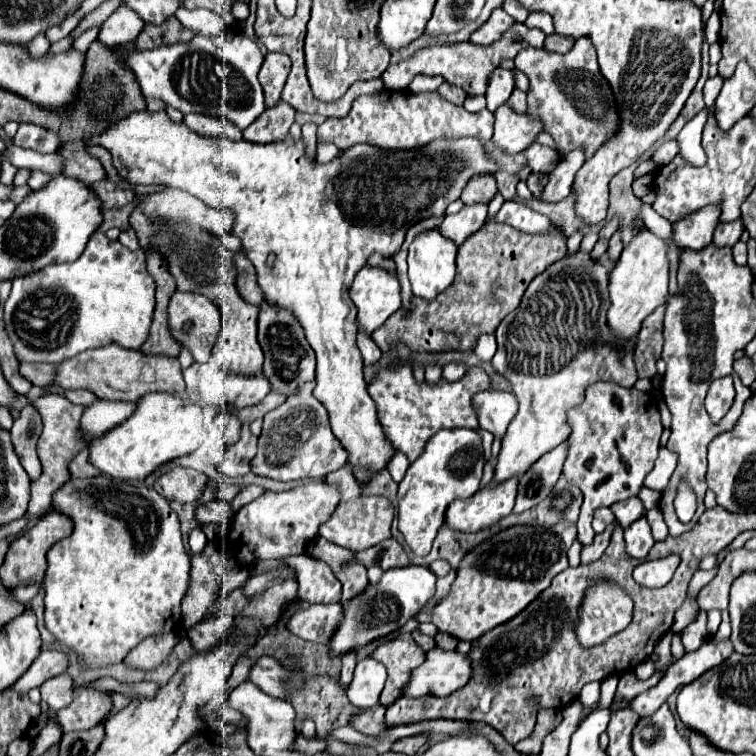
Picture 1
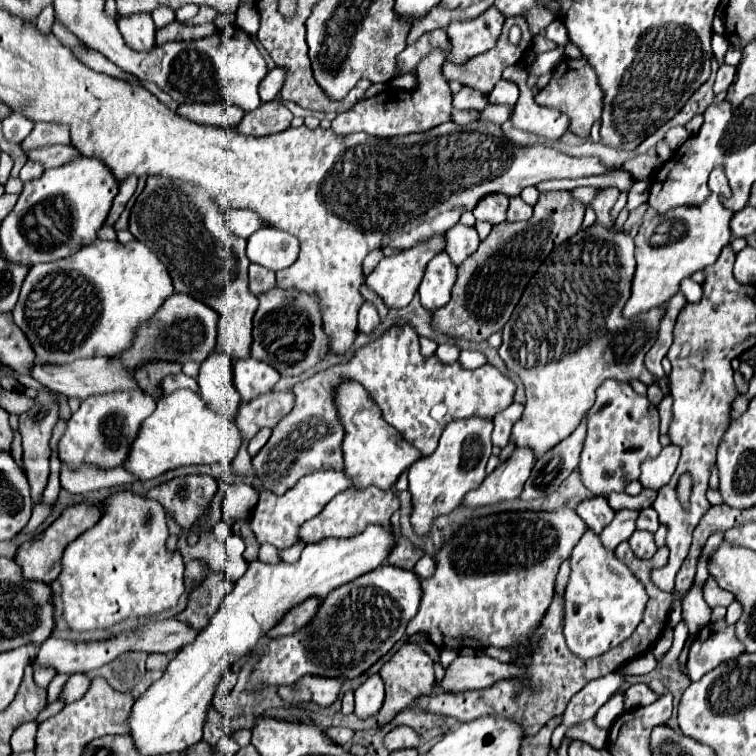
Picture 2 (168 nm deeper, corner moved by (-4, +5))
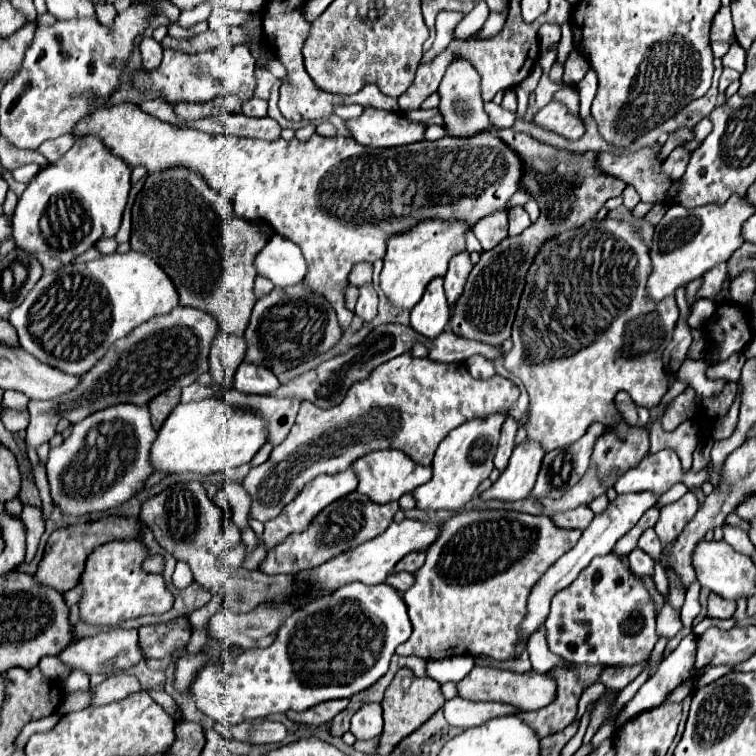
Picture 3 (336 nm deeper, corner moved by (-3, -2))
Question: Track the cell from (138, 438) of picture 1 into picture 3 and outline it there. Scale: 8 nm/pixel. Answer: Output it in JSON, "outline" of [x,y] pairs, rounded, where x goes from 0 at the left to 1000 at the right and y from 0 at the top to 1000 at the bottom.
{"outline":[[[283,522],[259,533],[235,533],[212,565],[201,594],[198,612],[206,626],[294,626],[328,612],[352,586],[352,560],[333,544],[304,538],[294,525]]]}

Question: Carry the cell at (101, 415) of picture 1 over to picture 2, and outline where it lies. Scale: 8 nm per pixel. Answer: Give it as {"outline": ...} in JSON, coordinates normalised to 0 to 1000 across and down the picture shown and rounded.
{"outline":[[[160,516],[147,521],[118,524],[107,532],[107,540],[94,550],[83,579],[78,582],[78,606],[94,622],[110,614],[123,614],[134,622],[163,616],[176,582],[194,550],[205,545],[205,532],[189,516]]]}

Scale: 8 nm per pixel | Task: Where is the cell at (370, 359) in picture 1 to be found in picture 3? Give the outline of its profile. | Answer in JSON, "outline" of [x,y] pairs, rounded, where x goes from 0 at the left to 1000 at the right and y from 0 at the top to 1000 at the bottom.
{"outline":[[[489,374],[476,380],[476,396],[474,396],[471,409],[468,409],[471,417],[479,425],[489,427],[497,419],[497,406],[500,406],[500,388],[497,388],[497,382]]]}

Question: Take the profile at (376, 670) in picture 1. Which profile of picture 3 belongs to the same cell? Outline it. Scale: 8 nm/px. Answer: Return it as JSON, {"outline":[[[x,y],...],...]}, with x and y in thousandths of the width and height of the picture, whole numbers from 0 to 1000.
{"outline":[[[503,930],[479,933],[466,948],[463,967],[471,972],[471,978],[500,975],[505,967],[505,935],[503,935]]]}

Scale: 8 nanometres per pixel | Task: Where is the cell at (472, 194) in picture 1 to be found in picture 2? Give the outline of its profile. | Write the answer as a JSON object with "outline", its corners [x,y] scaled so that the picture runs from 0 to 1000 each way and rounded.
{"outline":[[[649,257],[649,259],[639,262],[639,265],[628,272],[626,283],[628,283],[631,291],[642,291],[642,294],[647,294],[649,299],[655,299],[655,296],[668,294],[671,272],[673,272],[673,262],[668,262],[668,259],[663,259],[663,257]]]}

